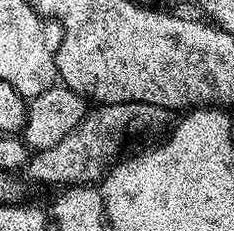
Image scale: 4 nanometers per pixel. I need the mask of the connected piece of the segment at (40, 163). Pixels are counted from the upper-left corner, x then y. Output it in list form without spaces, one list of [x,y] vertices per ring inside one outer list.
[[[140,102],[94,105],[88,109],[81,124],[73,132],[69,132],[64,140],[55,144],[53,148],[36,151],[24,166],[24,175],[29,180],[31,178],[35,182],[57,184],[56,186],[94,185],[106,175],[116,159],[119,144],[127,128],[159,128],[168,118],[171,118],[170,111],[159,105]]]

